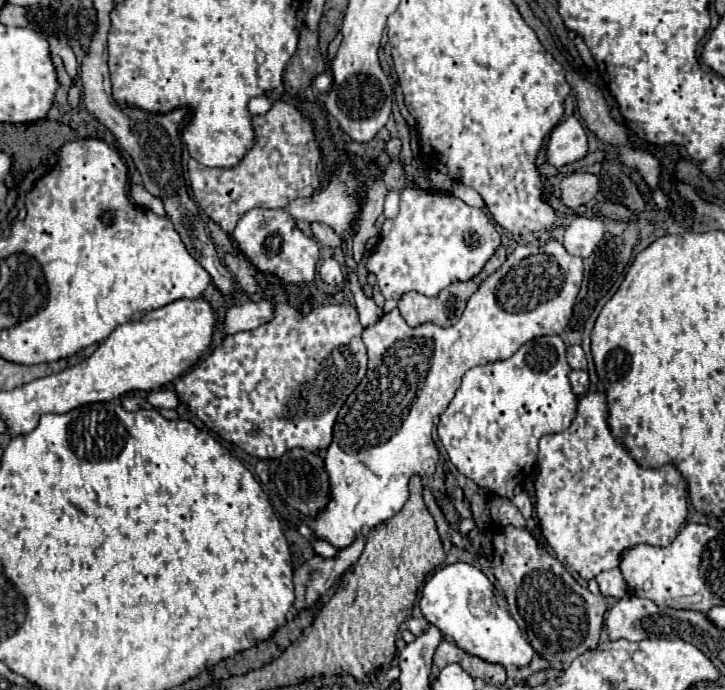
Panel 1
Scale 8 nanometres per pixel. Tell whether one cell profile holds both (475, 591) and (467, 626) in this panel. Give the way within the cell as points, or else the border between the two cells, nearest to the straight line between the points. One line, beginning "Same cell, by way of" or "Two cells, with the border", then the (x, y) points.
Same cell, by way of (464, 583), (463, 626)

